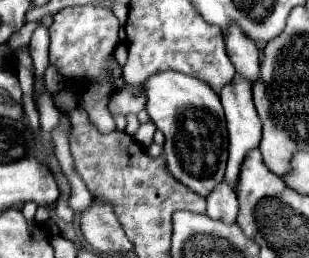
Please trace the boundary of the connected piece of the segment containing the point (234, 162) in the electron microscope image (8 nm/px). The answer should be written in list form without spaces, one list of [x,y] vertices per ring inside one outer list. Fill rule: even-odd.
[[[235,73],[233,81],[223,87],[219,97],[229,131],[229,161],[225,179],[229,185],[235,185],[245,153],[257,147],[261,141],[261,121],[251,101],[251,83],[239,73]]]

